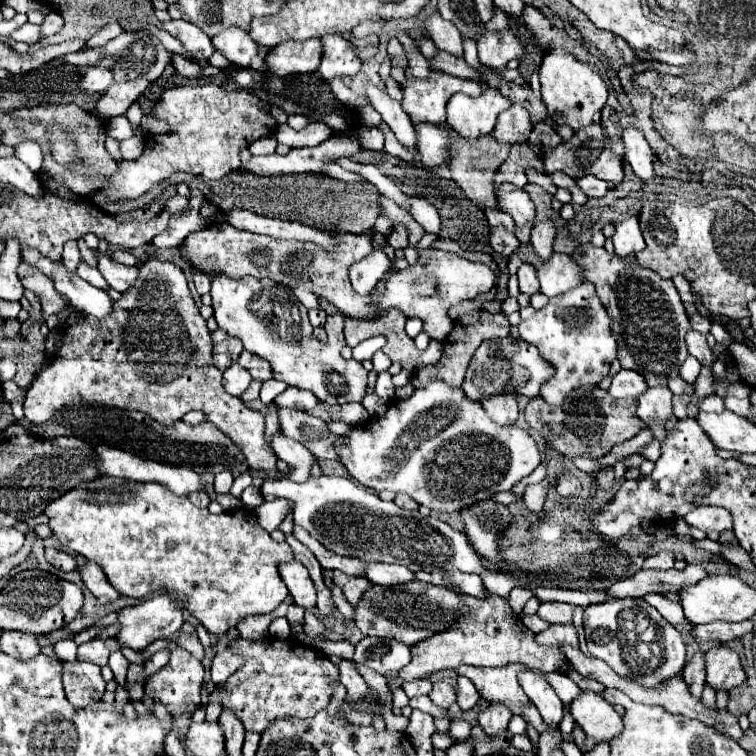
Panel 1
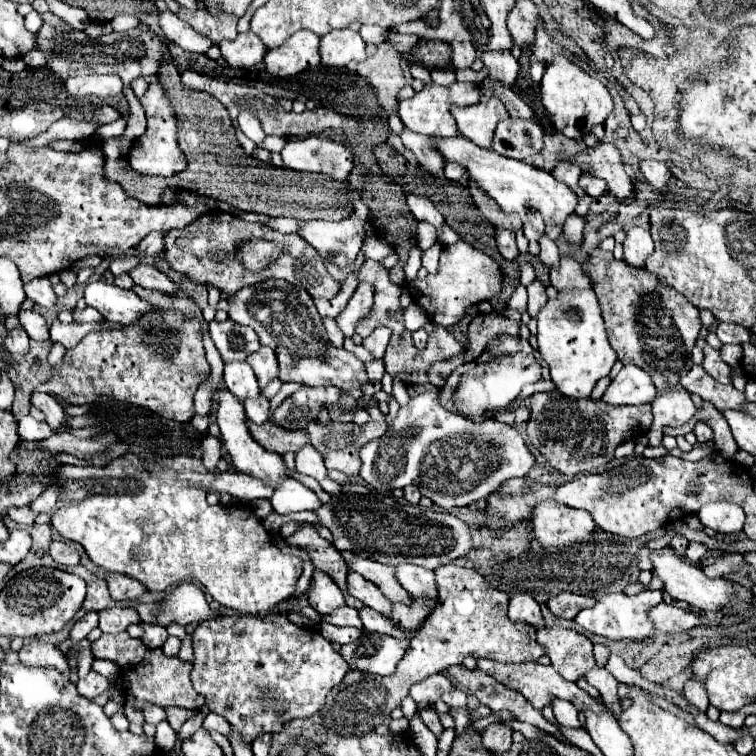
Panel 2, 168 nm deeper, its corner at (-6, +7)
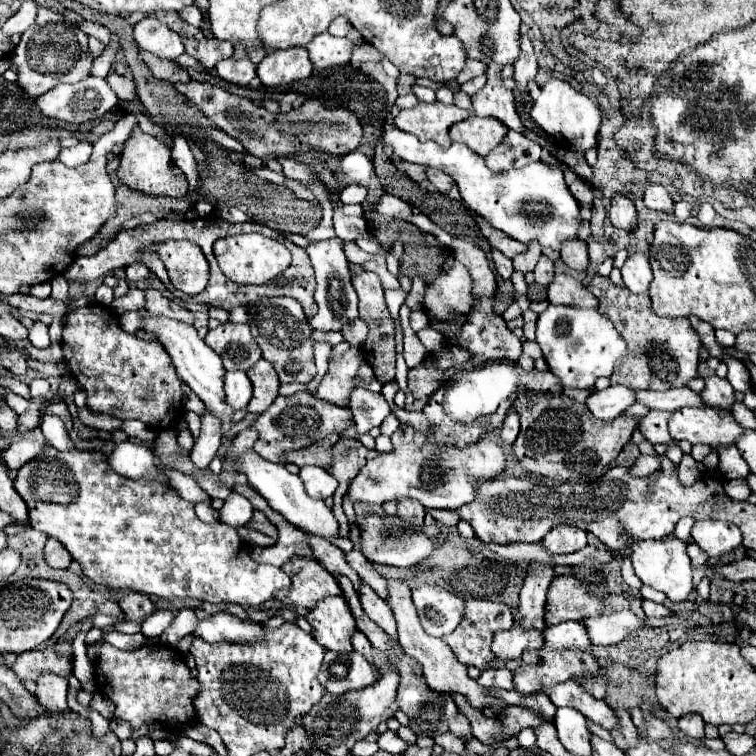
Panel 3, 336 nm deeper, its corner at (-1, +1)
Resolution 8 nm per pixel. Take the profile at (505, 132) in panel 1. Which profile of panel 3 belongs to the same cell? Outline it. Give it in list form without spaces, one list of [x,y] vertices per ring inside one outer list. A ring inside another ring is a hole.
[[[509,130],[501,144],[497,144],[489,156],[485,158],[485,164],[493,172],[505,172],[513,168],[523,168],[531,162],[537,162],[541,156],[541,146],[527,136]]]

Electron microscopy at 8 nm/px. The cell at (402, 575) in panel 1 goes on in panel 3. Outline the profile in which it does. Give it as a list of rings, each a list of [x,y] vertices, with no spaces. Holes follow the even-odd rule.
[[[421,586],[413,590],[413,602],[423,630],[435,638],[453,632],[463,620],[465,602],[439,586]]]

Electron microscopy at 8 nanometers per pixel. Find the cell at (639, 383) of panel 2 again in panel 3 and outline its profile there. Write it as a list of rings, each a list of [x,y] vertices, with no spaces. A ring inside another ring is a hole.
[[[609,386],[605,390],[593,392],[587,398],[585,406],[589,408],[589,412],[595,418],[599,418],[599,420],[611,420],[611,418],[617,418],[633,402],[635,402],[635,398],[633,398],[633,390],[631,388]]]

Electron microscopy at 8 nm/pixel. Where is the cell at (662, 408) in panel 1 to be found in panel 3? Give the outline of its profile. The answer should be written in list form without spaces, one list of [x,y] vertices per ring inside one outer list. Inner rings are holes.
[[[695,406],[675,410],[669,420],[669,434],[673,440],[687,440],[691,444],[733,444],[745,428],[741,428],[733,414],[711,406]]]

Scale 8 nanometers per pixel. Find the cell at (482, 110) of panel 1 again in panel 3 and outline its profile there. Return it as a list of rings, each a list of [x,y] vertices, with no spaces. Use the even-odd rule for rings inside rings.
[[[467,118],[451,126],[449,136],[453,142],[467,144],[475,154],[487,156],[497,142],[501,142],[507,134],[507,126],[497,122],[497,118]]]

